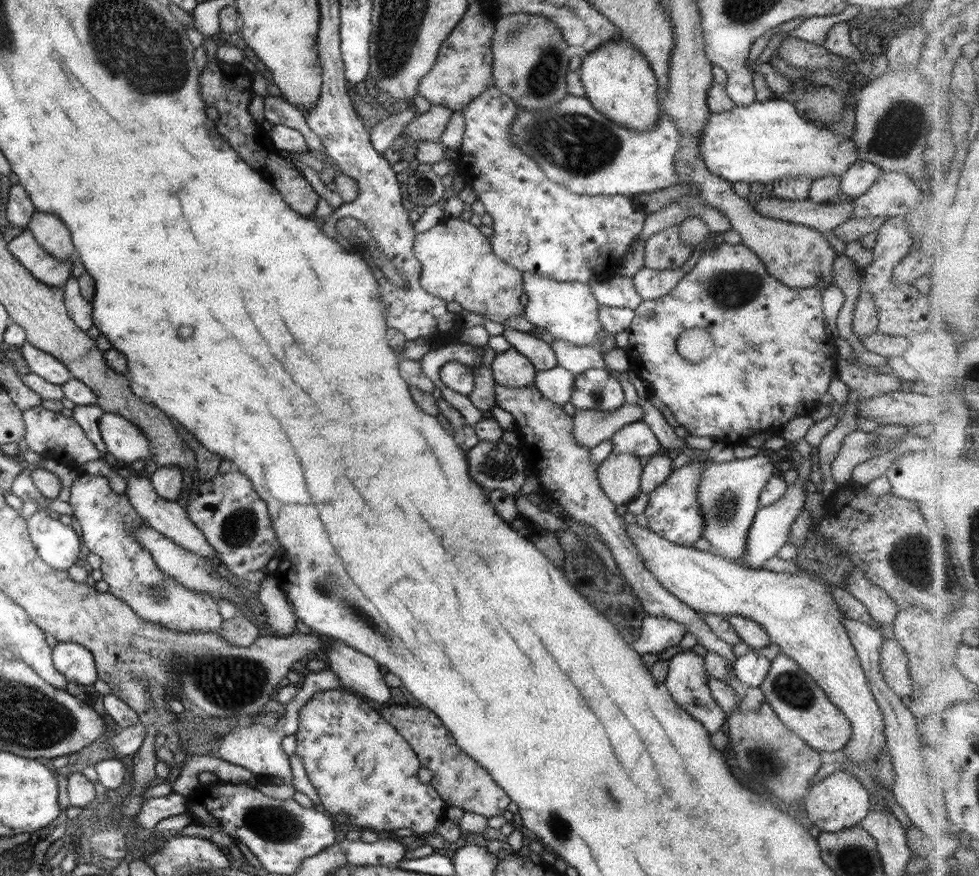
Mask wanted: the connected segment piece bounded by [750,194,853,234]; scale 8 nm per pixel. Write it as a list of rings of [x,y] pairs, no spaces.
[[[764,196],[750,202],[751,207],[766,218],[774,218],[813,228],[821,233],[831,232],[843,222],[852,218],[853,201],[839,204],[822,204],[811,201],[793,201],[779,199],[776,196]]]

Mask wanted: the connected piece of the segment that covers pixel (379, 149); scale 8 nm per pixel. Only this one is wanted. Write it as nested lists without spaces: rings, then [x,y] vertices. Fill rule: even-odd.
[[[404,106],[401,107],[401,112],[390,115],[386,120],[372,127],[369,131],[369,138],[376,153],[383,154],[391,147],[402,134],[403,126],[415,116],[416,111],[413,106]]]

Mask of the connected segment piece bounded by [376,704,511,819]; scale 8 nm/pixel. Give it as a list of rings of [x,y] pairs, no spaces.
[[[398,704],[387,708],[378,708],[376,712],[396,728],[396,732],[416,753],[422,768],[432,772],[434,780],[431,785],[437,790],[441,799],[449,805],[462,808],[465,813],[481,814],[484,818],[502,815],[511,800],[485,768],[468,757],[459,746],[456,746],[450,731],[444,723],[426,707],[403,707]]]

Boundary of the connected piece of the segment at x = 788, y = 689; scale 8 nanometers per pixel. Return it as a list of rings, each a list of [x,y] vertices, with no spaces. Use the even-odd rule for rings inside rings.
[[[780,653],[771,661],[760,689],[778,718],[808,746],[823,756],[827,757],[842,749],[852,736],[849,720],[830,702],[817,682],[789,656]]]

